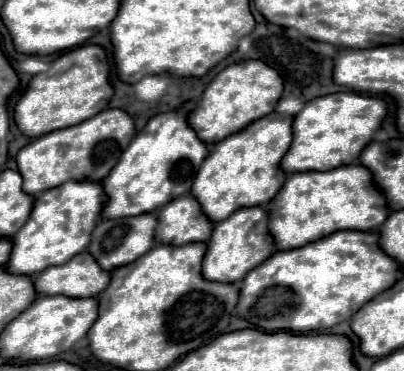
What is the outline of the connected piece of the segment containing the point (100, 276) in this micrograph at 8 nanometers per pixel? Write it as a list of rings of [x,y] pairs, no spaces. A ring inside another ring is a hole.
[[[83,251],[65,265],[55,265],[33,277],[37,295],[65,295],[71,299],[95,297],[107,287],[109,273],[99,269],[95,259]]]

